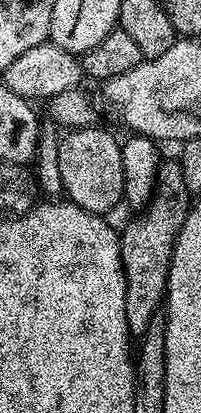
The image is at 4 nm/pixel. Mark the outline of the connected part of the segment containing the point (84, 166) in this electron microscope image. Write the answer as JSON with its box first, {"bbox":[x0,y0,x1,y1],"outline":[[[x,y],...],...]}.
{"bbox":[58,125,124,216],"outline":[[[100,125],[78,127],[69,130],[58,145],[58,170],[62,173],[63,194],[74,205],[86,209],[95,215],[107,216],[108,211],[115,209],[124,199],[124,178],[122,177],[121,140],[115,139],[108,131],[103,131]]]}

